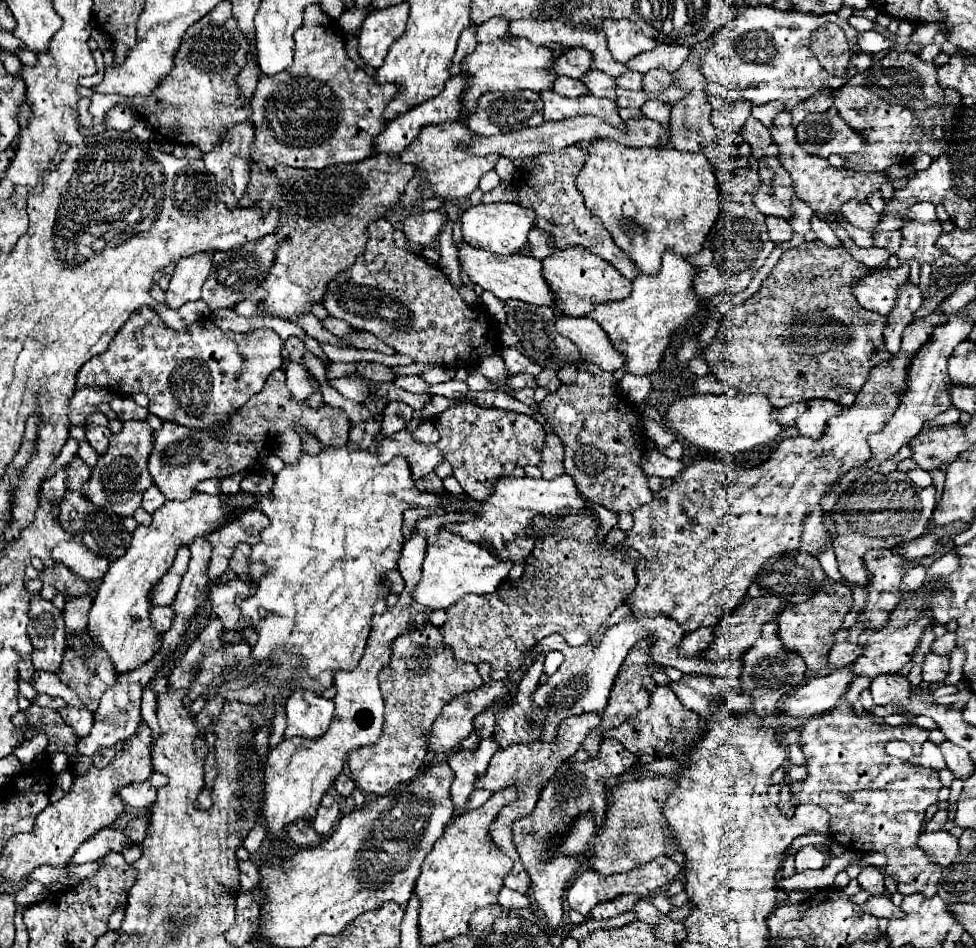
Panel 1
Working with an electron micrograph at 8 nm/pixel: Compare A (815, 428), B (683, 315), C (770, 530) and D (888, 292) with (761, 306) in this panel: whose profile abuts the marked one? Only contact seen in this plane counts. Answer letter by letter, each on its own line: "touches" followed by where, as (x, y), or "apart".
A: touches (828, 399)
B: apart
C: touches (867, 380)
D: touches (858, 300)

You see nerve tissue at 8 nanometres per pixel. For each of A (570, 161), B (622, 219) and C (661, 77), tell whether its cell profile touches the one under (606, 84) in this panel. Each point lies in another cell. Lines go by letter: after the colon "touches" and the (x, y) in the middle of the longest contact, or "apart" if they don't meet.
A: apart
B: apart
C: apart

